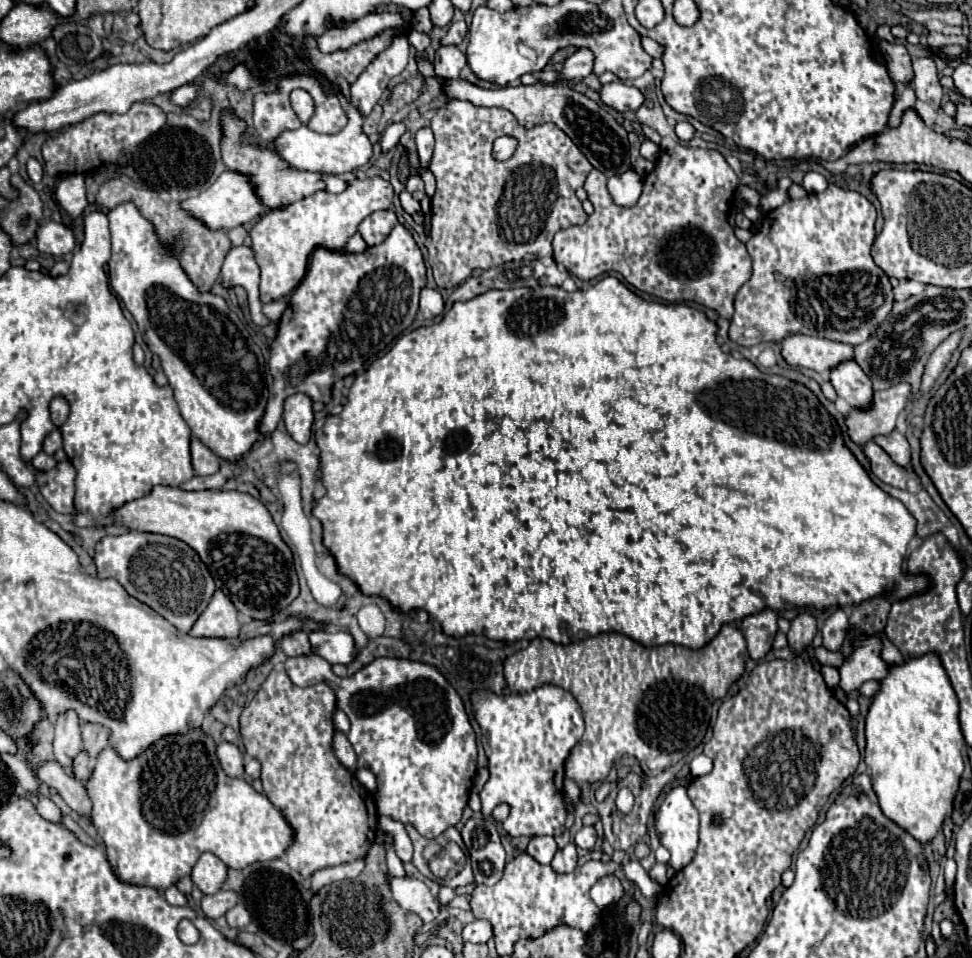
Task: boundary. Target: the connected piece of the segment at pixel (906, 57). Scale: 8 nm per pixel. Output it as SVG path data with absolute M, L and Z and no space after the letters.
M878 40L880 52L886 58L888 64L888 74L894 82L898 84L910 84L914 78L914 70L912 70L912 62L910 62L910 54L902 44L888 44Z

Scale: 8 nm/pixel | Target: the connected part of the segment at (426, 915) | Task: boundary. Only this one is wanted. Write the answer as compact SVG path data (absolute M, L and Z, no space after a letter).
M388 874L388 882L390 882L394 900L404 910L416 912L424 922L432 922L438 916L438 902L422 880L408 874L402 878Z

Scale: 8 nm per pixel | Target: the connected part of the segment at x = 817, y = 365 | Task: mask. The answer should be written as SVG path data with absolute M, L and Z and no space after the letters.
M794 334L780 342L782 356L790 366L804 366L816 372L830 372L834 366L854 360L854 346L842 342Z

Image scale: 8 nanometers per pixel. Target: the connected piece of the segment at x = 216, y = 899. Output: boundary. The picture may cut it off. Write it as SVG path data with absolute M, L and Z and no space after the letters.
M218 890L216 894L210 894L210 896L204 896L202 898L202 912L208 916L208 918L220 918L224 916L232 906L238 904L238 894L236 892L228 892L228 890Z

